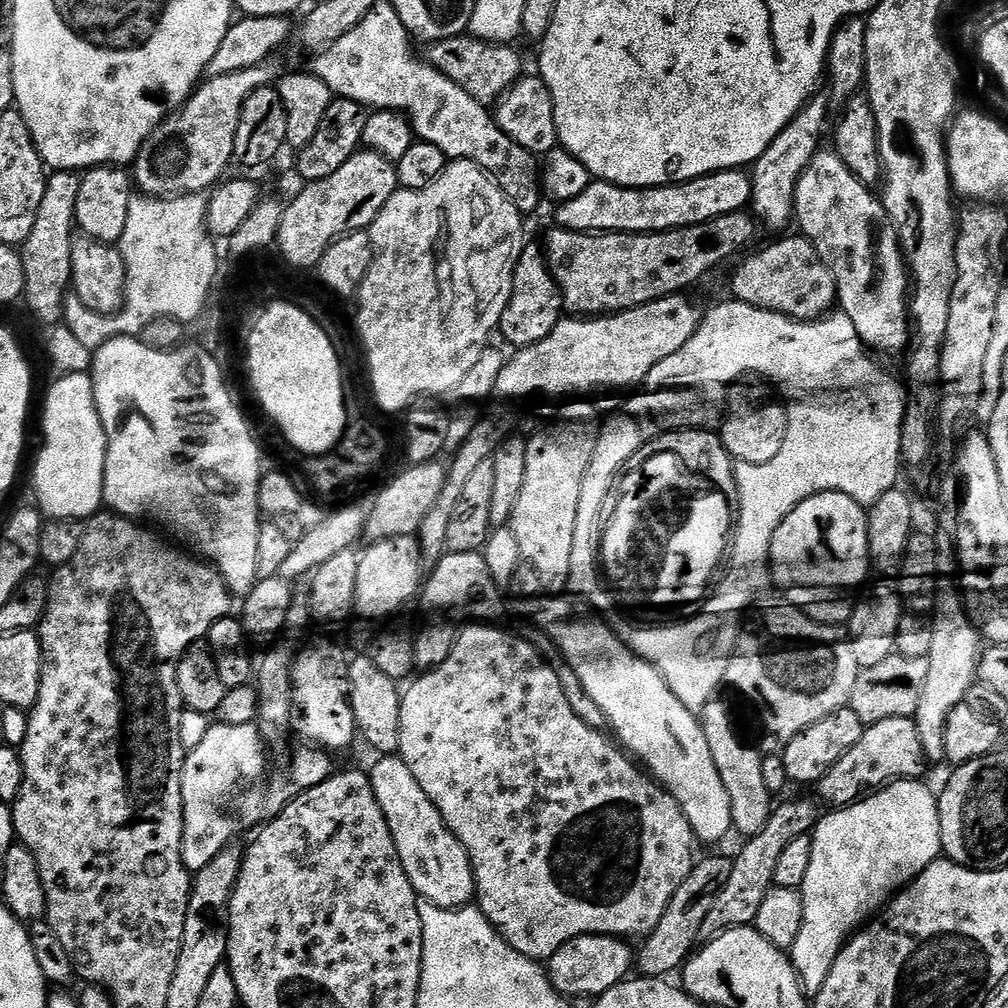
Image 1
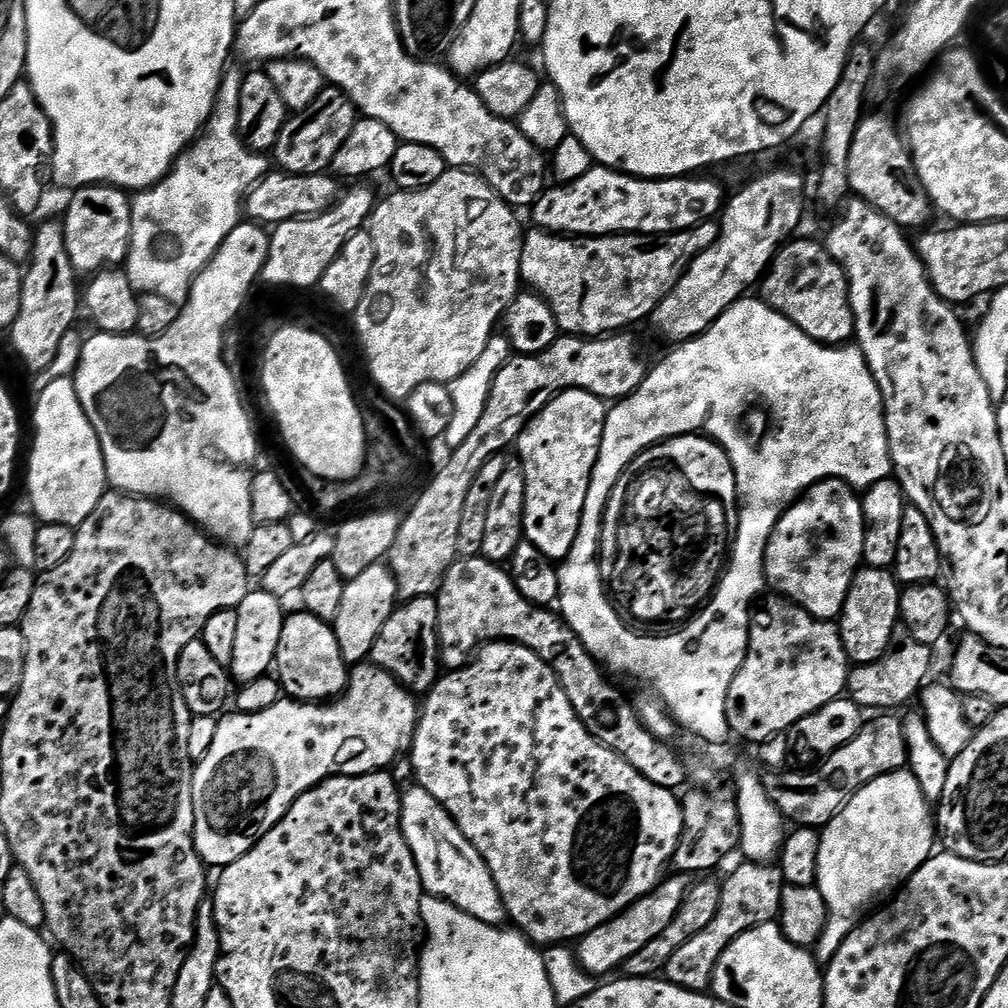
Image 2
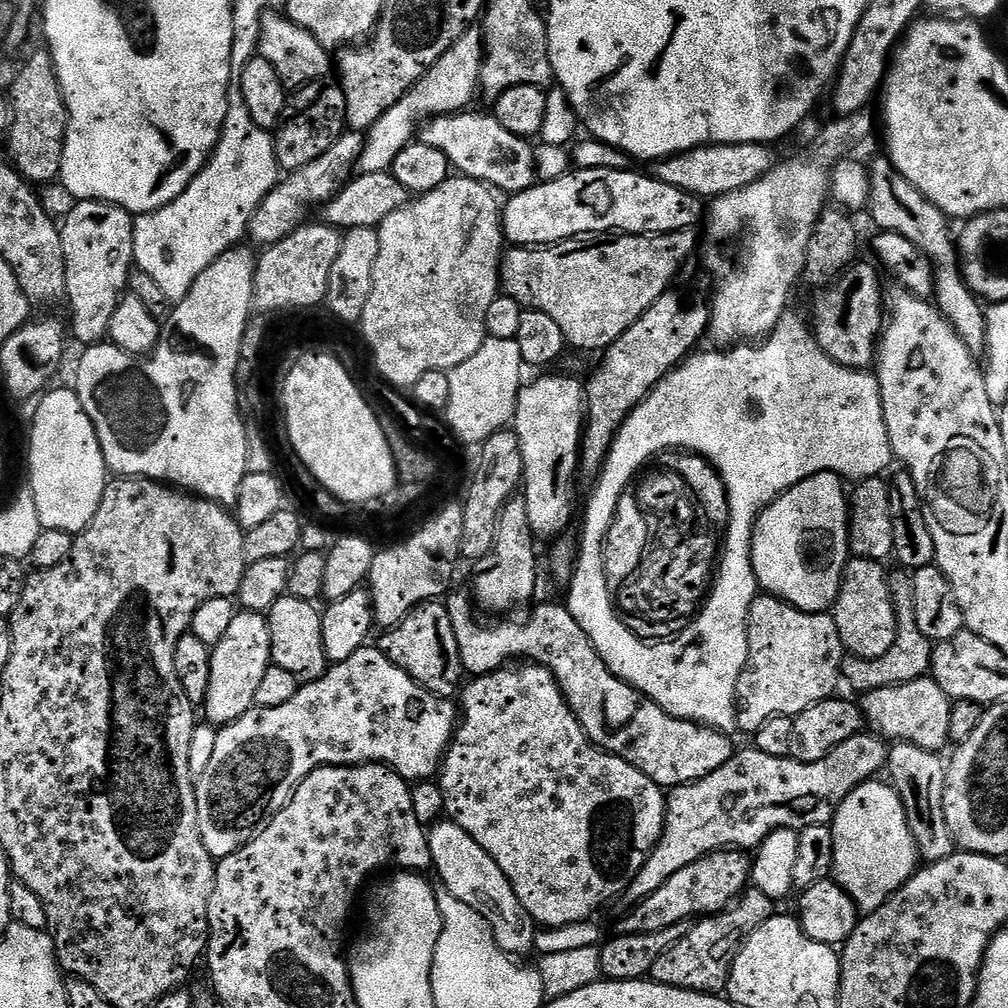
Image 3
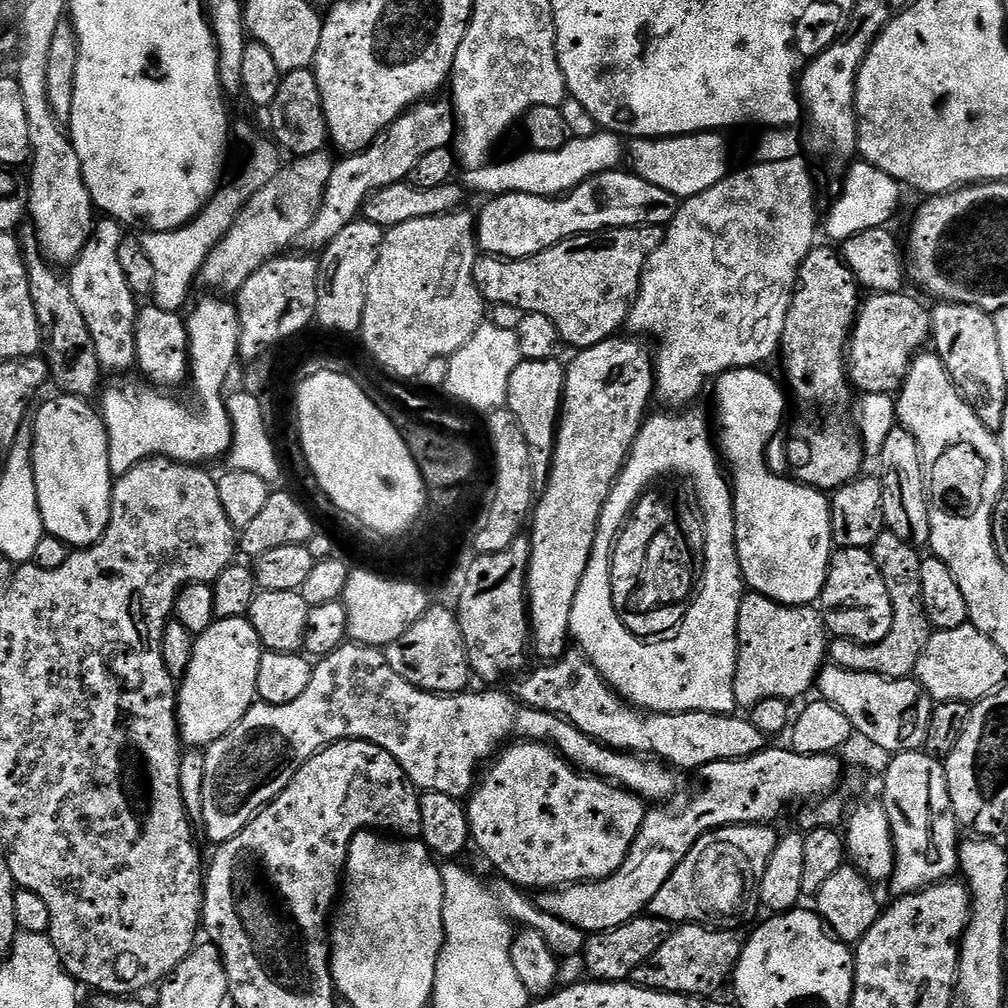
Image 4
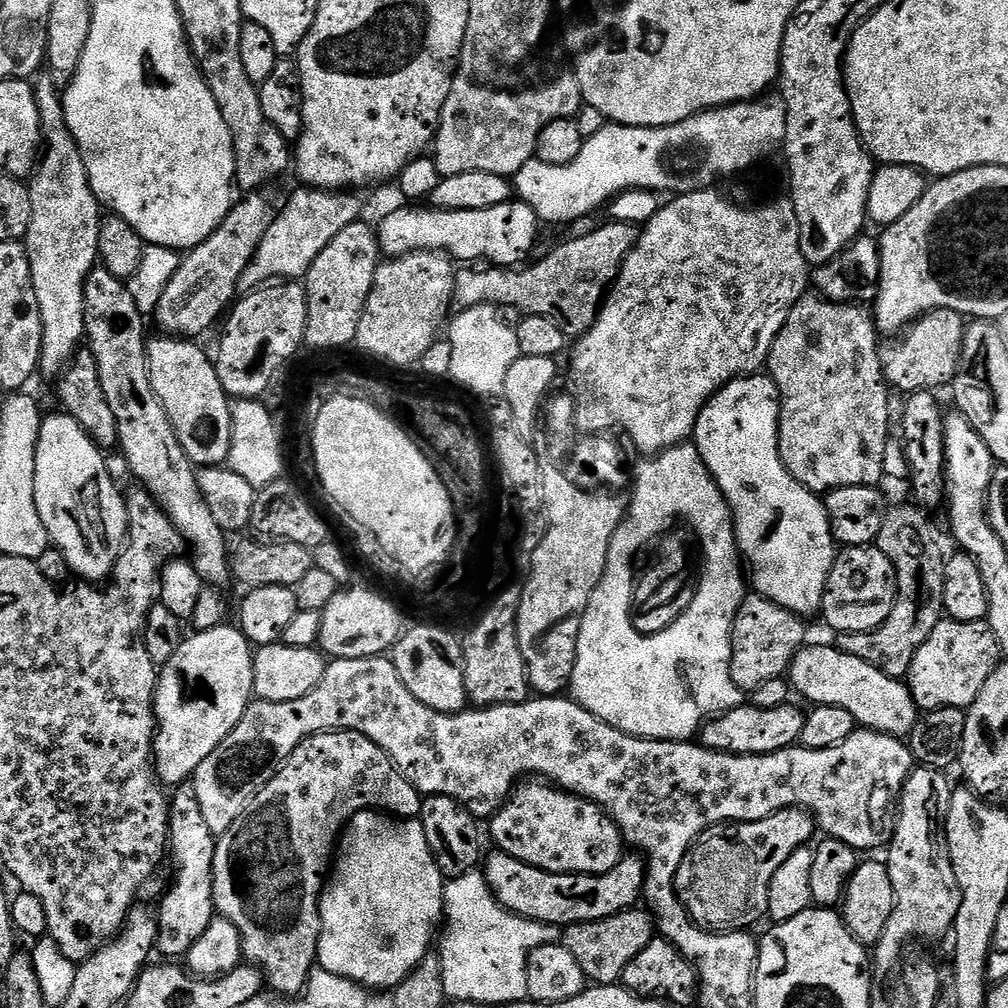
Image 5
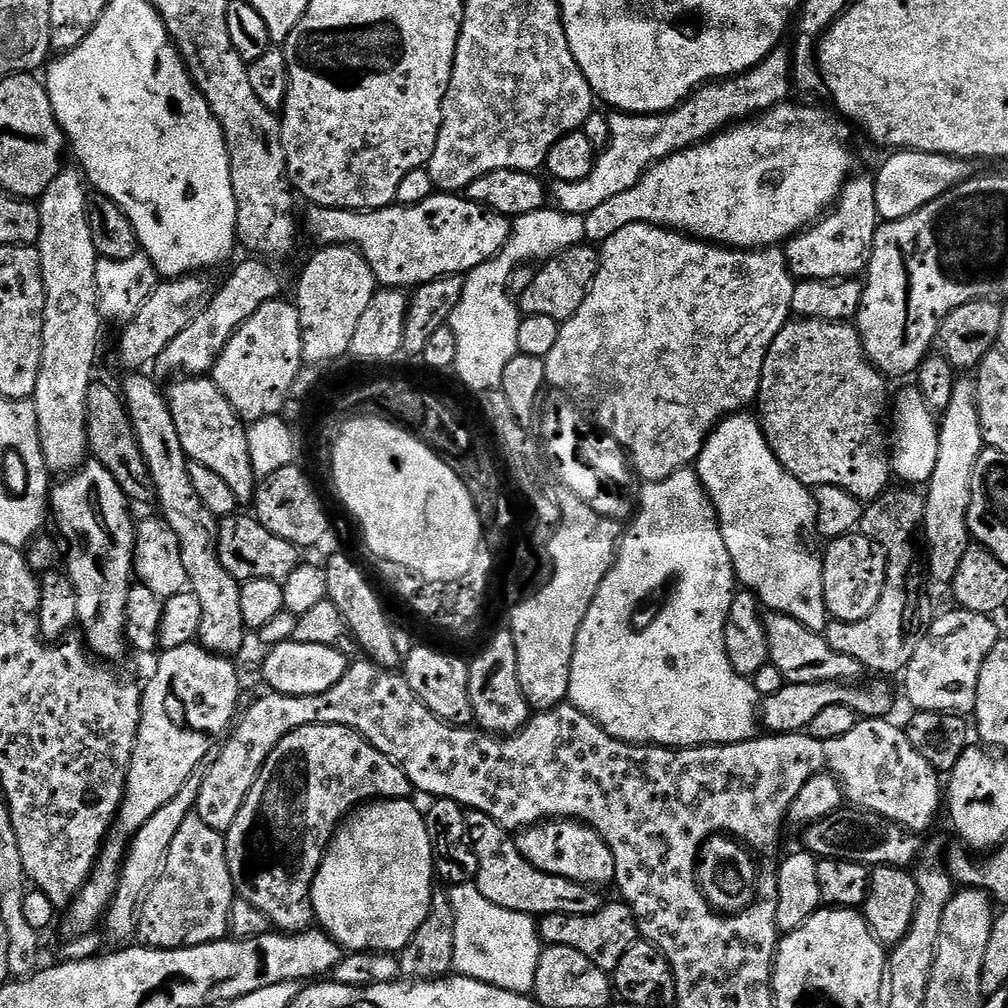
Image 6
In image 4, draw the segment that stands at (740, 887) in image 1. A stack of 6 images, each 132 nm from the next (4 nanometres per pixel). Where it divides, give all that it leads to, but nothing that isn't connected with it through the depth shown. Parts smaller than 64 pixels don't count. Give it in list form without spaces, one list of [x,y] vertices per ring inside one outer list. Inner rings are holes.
[[[681,924],[673,927],[671,934],[634,970],[631,983],[651,992],[669,992],[675,996],[709,998],[724,983],[733,979],[736,964],[744,949],[744,940],[736,930],[713,928],[703,924]]]

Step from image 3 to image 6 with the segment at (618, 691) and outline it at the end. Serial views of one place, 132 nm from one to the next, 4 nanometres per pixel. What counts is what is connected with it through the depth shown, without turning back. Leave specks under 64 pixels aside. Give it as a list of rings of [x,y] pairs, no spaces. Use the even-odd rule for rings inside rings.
[[[785,683],[778,694],[770,694],[762,700],[762,724],[769,733],[804,732],[814,722],[815,716],[829,706],[850,706],[860,718],[884,718],[892,708],[892,692],[884,684],[876,684],[869,692],[860,688],[848,688],[847,683],[831,684],[789,684]]]

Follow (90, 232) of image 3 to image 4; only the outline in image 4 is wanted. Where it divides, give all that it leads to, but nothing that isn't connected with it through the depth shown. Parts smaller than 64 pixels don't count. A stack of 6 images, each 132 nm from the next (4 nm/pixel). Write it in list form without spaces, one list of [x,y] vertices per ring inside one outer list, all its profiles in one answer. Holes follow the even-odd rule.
[[[100,218],[95,221],[91,236],[84,249],[70,265],[66,279],[70,294],[74,294],[74,303],[94,338],[94,351],[98,353],[101,369],[108,368],[112,374],[124,374],[127,368],[136,368],[136,314],[138,298],[126,286],[122,275],[122,266],[118,266],[118,246],[124,240],[125,229],[120,221],[111,218]]]

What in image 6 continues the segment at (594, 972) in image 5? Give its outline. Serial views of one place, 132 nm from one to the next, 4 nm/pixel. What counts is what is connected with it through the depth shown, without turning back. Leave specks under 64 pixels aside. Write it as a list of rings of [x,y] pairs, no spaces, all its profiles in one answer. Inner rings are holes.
[[[617,902],[617,904],[601,903],[600,909],[594,914],[550,914],[549,916],[541,916],[538,920],[538,927],[540,939],[545,945],[570,946],[570,950],[578,950],[578,954],[586,954],[586,958],[590,958],[590,962],[594,962],[594,966],[598,966],[609,974],[618,966],[618,962],[622,962],[626,950],[630,950],[630,946],[634,946],[636,941],[641,939],[640,925],[636,922],[632,907],[623,902]]]

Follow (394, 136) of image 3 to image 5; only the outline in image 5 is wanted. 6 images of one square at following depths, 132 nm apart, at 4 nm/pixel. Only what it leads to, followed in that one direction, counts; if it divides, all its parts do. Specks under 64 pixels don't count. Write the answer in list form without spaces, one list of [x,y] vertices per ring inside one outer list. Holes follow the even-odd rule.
[[[297,187],[297,192],[288,200],[288,205],[277,211],[270,222],[270,230],[266,230],[266,238],[258,246],[254,258],[250,258],[250,266],[242,270],[240,292],[255,292],[273,282],[300,282],[307,277],[310,266],[314,266],[314,258],[334,242],[334,237],[346,226],[357,223],[361,219],[360,211],[364,204],[357,193],[352,190],[330,192],[322,188]]]

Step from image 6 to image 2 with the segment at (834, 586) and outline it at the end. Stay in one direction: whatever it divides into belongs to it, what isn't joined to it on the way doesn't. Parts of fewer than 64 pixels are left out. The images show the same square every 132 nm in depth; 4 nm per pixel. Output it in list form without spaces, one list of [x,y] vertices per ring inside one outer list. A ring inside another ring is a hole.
[[[864,566],[857,571],[838,617],[842,646],[853,665],[874,662],[892,647],[892,638],[901,623],[901,591],[901,585],[889,569]]]

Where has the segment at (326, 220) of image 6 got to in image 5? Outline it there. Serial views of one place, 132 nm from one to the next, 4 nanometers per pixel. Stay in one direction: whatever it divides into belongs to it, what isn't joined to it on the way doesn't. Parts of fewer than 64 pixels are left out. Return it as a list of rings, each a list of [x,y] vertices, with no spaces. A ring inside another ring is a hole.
[[[519,202],[490,206],[490,210],[404,207],[408,208],[396,208],[393,212],[386,213],[380,228],[378,224],[380,251],[385,257],[443,250],[456,262],[484,260],[480,262],[487,262],[492,266],[520,266],[533,255],[531,252],[536,244],[536,235],[542,231],[540,219],[536,217],[534,210]]]

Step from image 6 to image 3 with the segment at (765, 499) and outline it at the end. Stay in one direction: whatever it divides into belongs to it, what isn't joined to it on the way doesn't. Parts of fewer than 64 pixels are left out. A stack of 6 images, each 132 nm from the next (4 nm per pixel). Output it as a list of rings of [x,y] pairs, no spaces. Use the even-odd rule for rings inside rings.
[[[819,472],[817,476],[811,476],[810,478],[806,478],[802,482],[798,482],[793,488],[787,488],[786,491],[781,494],[774,503],[769,504],[767,508],[763,508],[756,518],[756,524],[752,528],[752,569],[754,570],[754,574],[756,575],[756,583],[759,585],[761,589],[767,595],[776,596],[780,600],[784,600],[787,604],[793,604],[795,608],[800,608],[803,612],[828,612],[829,609],[835,605],[836,599],[838,598],[838,594],[840,593],[840,583],[842,582],[842,578],[844,577],[844,567],[848,565],[848,561],[850,559],[850,553],[848,550],[848,510],[850,507],[849,497],[846,495],[846,488],[844,492],[844,484],[845,481],[841,479],[841,477],[837,476],[835,472]]]

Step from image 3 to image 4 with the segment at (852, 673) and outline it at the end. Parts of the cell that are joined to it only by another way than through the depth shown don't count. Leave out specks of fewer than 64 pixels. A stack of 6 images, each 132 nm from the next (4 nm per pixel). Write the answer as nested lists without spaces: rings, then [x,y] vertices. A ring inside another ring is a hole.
[[[885,530],[877,538],[870,549],[876,559],[878,570],[886,582],[886,590],[890,590],[892,603],[892,625],[890,634],[877,644],[859,644],[841,636],[829,643],[827,659],[833,664],[842,666],[842,670],[854,670],[862,674],[878,674],[887,680],[906,680],[915,673],[918,658],[922,658],[922,650],[926,650],[928,637],[934,629],[928,623],[928,615],[922,602],[922,574],[920,573],[921,553],[915,547],[902,542],[898,534]]]

